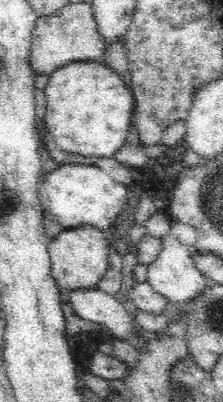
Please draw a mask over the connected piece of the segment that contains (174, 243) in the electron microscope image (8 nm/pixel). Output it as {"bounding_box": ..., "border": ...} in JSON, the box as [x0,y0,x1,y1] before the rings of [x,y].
{"bounding_box":[147,231,205,304],"border":[[[167,231],[165,235],[159,237],[159,253],[151,263],[147,263],[147,283],[153,286],[153,289],[168,297],[172,304],[187,301],[191,299],[201,287],[205,278],[202,271],[195,265],[194,257],[182,243],[174,236],[173,232]]]}

